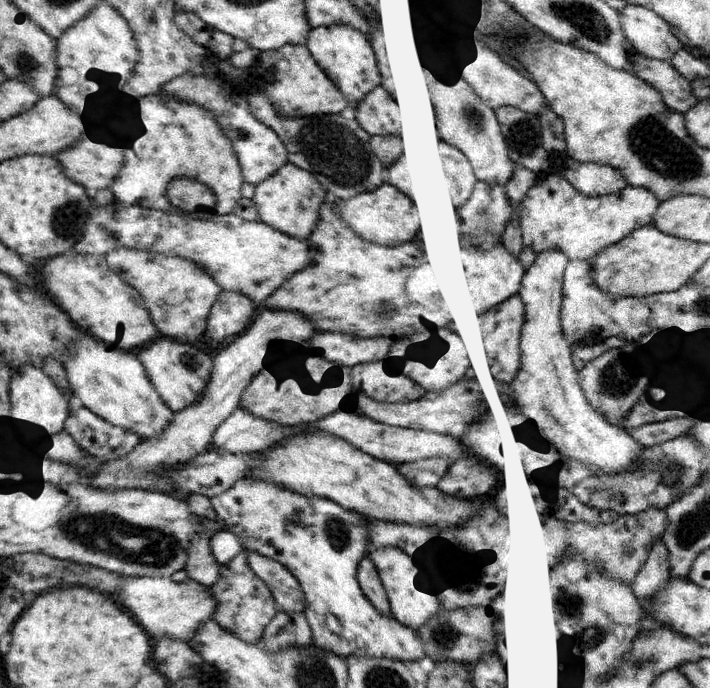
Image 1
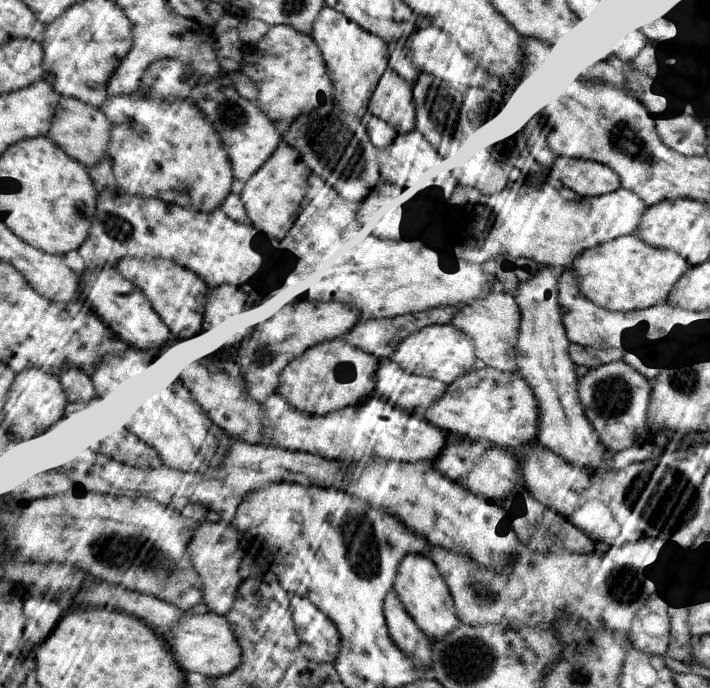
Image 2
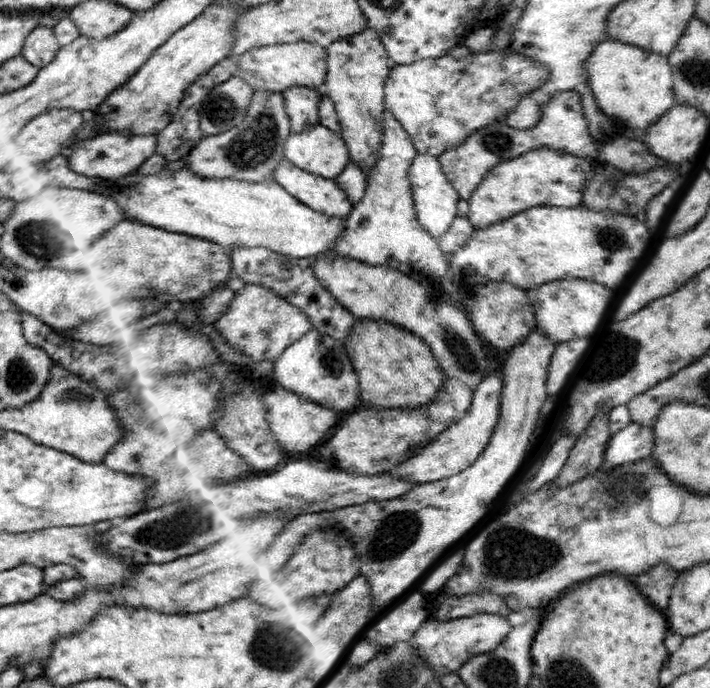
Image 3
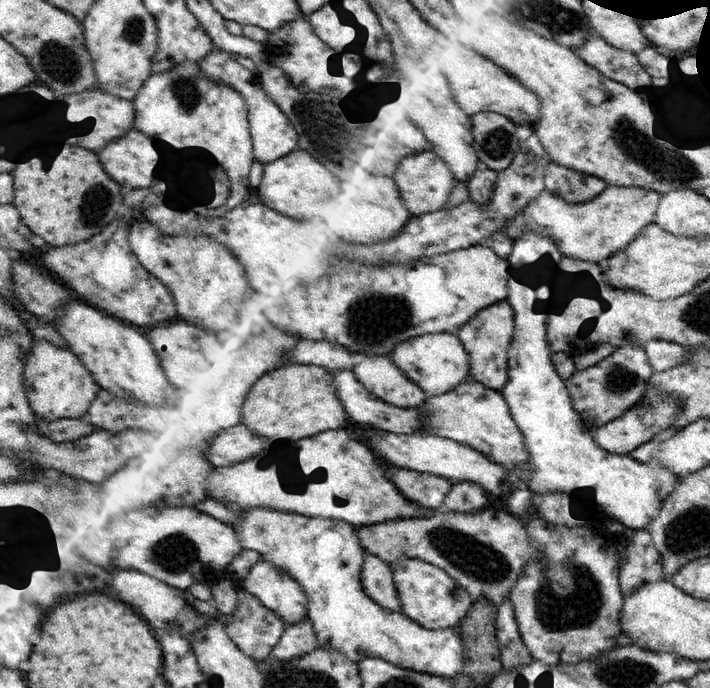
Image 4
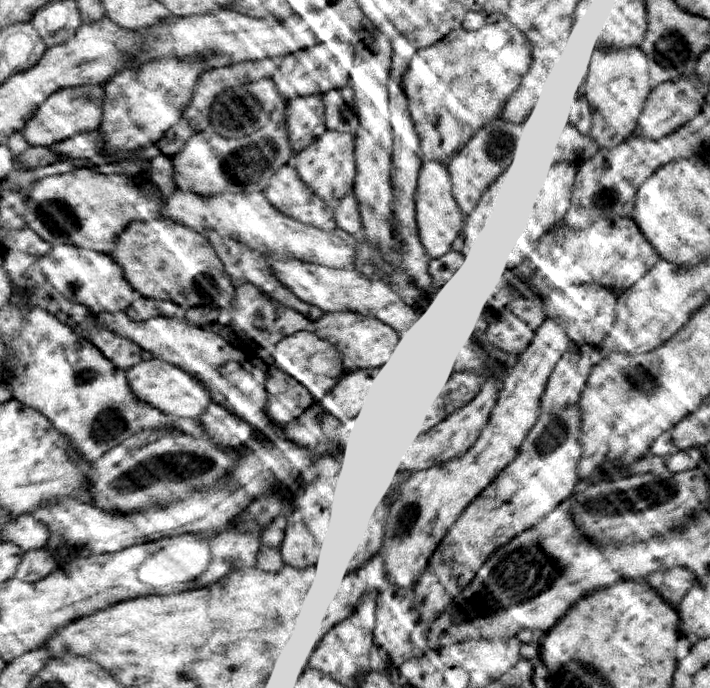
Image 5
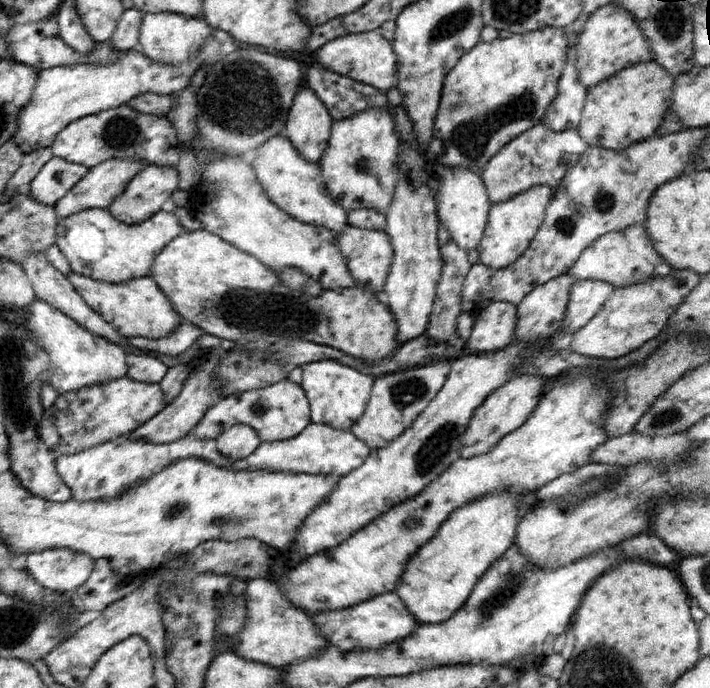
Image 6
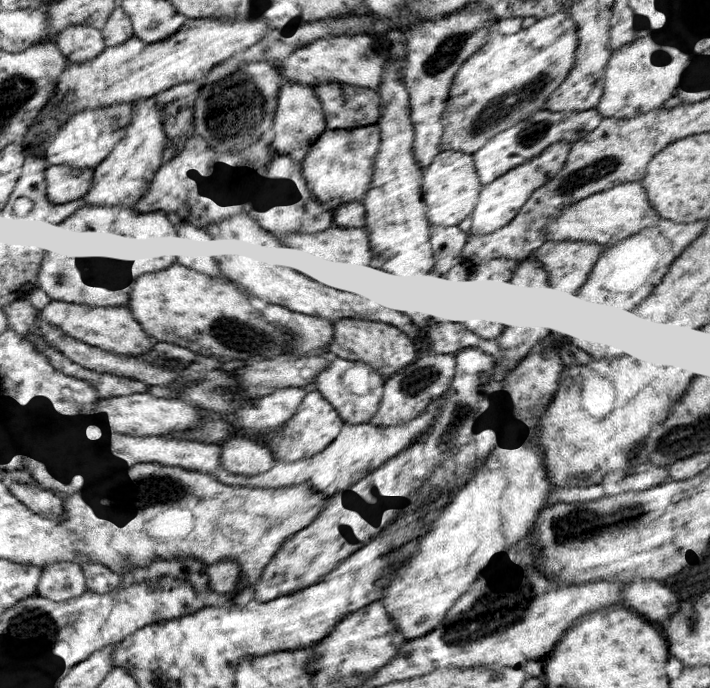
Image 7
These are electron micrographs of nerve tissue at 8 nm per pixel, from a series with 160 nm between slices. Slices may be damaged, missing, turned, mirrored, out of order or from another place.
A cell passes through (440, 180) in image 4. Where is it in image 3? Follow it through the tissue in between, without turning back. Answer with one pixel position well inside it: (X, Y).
(322, 152)

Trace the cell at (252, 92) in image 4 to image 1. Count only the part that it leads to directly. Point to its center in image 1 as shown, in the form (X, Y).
(261, 153)

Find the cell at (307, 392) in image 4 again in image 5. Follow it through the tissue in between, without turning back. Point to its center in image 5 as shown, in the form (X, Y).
(368, 345)

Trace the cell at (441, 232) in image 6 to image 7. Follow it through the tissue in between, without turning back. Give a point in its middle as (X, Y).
(449, 242)

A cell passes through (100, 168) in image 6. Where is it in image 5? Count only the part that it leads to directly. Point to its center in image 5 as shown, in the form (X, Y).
(144, 102)

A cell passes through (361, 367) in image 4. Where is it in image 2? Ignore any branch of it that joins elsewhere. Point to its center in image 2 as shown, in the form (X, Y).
(412, 392)

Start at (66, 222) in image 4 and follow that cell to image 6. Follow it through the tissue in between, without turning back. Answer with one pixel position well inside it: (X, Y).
(697, 223)

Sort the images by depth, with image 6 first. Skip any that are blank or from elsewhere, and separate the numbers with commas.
6, 7, 5, 3, 2, 1, 4

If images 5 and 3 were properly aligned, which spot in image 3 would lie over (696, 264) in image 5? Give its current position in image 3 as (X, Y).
(676, 244)

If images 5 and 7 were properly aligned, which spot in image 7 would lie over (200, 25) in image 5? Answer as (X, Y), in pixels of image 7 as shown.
(194, 25)

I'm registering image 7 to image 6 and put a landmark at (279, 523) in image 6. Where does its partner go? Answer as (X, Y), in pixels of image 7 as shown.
(268, 556)

